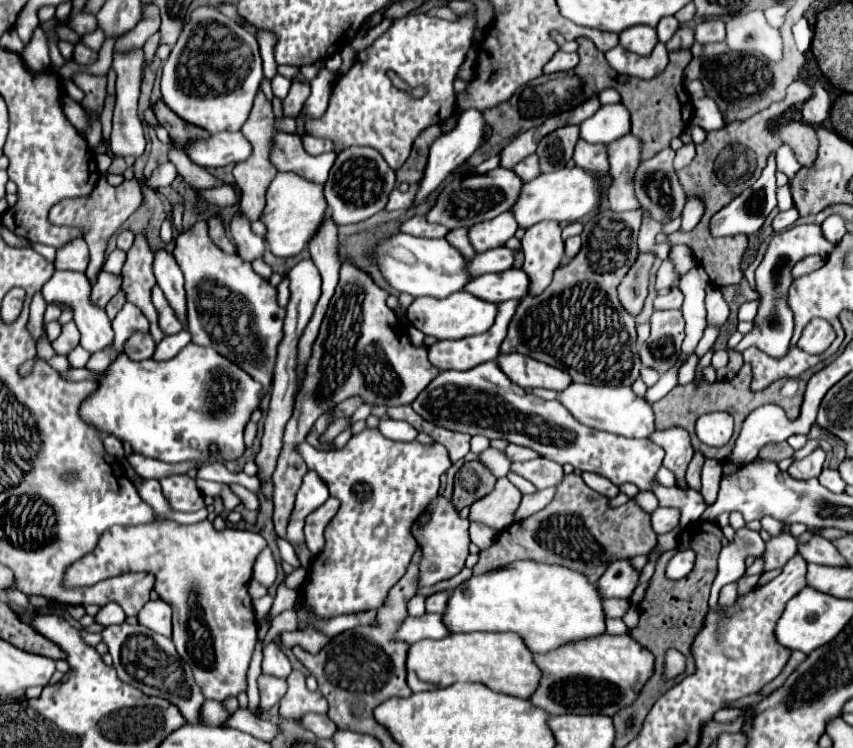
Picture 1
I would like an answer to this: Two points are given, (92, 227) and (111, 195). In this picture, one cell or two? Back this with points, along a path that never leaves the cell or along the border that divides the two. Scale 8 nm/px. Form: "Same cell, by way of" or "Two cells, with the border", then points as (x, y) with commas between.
Same cell, by way of (98, 212)

